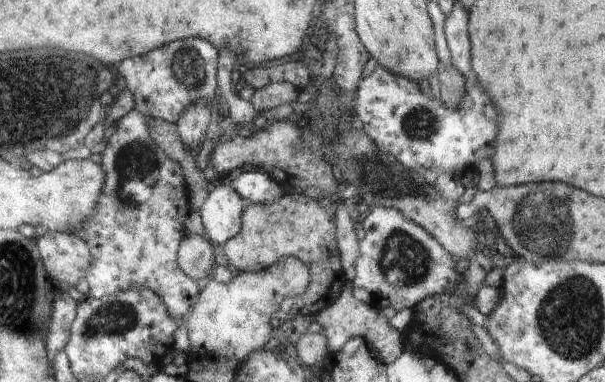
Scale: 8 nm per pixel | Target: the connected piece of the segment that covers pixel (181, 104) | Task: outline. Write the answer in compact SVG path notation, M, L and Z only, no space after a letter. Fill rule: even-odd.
M189 38L161 46L161 50L153 50L153 54L123 62L119 66L119 76L126 78L127 87L134 95L135 108L141 114L147 114L151 119L175 123L189 106L195 104L195 100L211 103L215 98L215 94L218 94L216 69L217 50L205 40ZM175 48L189 50L175 54Z

